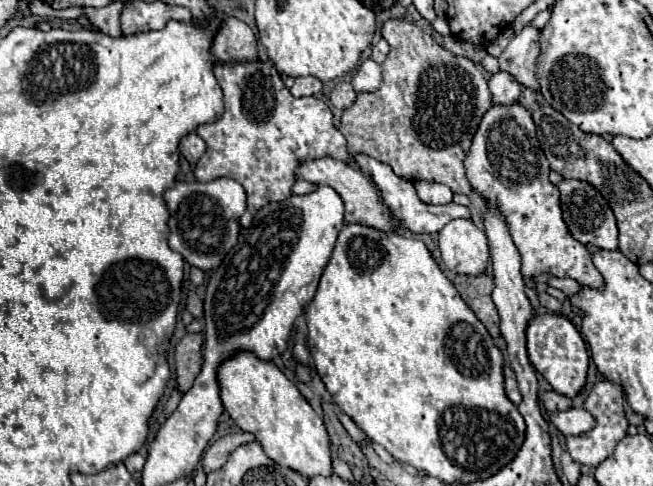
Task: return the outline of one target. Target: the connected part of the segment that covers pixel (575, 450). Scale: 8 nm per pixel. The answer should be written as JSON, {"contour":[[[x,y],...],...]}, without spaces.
{"contour":[[[598,379],[588,397],[584,399],[584,409],[590,411],[590,415],[596,419],[596,425],[592,431],[578,435],[578,437],[566,437],[566,451],[572,455],[572,459],[576,463],[588,465],[588,467],[596,467],[600,465],[604,459],[608,459],[616,447],[616,443],[626,437],[626,429],[628,429],[628,419],[624,415],[624,389],[620,383],[610,381],[610,379]]]}

